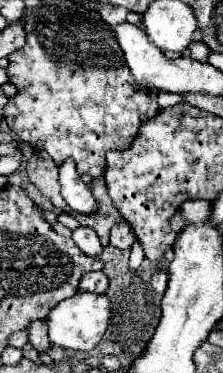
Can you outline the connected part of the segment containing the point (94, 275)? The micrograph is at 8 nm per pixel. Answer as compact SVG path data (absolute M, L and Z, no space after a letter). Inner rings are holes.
M103 271L87 273L79 283L79 289L89 291L89 293L105 293L107 287L109 287L109 279L107 279L107 275Z

